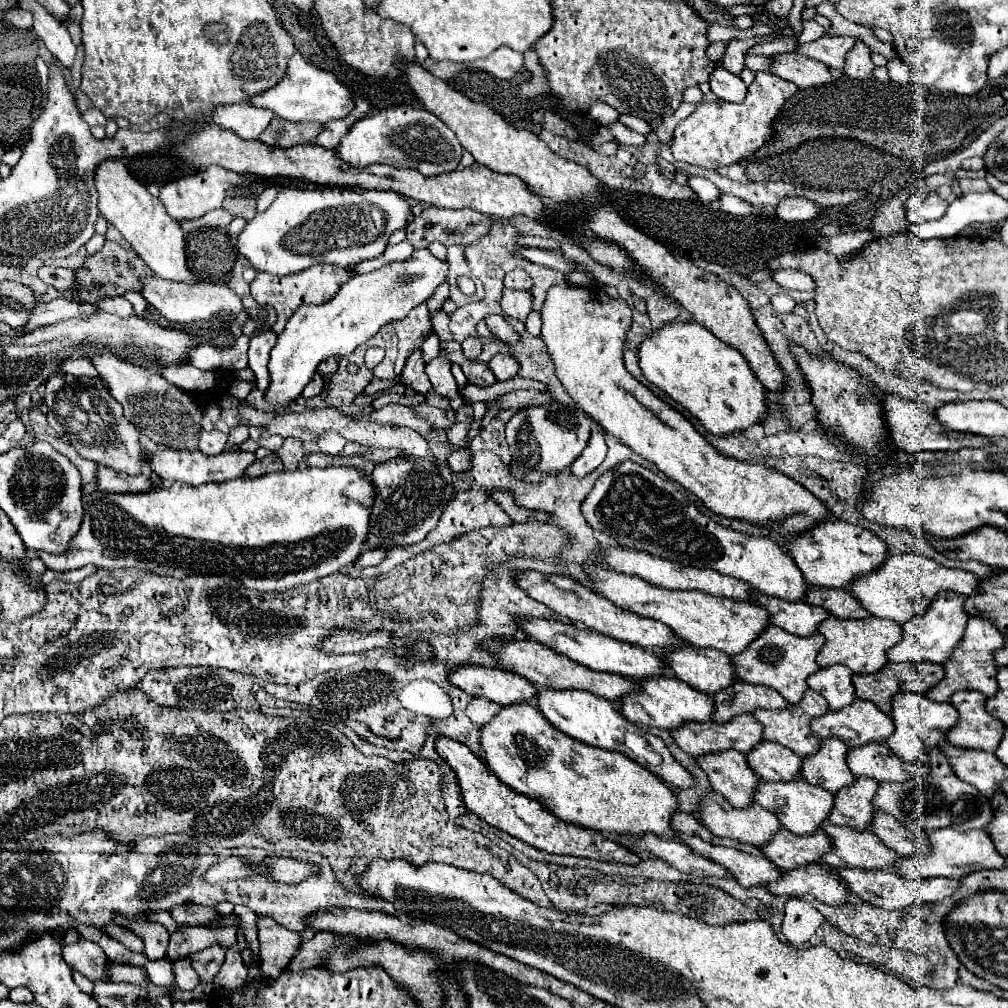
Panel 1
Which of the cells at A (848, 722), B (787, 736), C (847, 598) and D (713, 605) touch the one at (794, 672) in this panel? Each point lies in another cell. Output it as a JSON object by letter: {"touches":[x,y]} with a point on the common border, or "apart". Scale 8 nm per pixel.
{"A":"apart","B":{"touches":[801,699]},"C":"apart","D":{"touches":[753,641]}}

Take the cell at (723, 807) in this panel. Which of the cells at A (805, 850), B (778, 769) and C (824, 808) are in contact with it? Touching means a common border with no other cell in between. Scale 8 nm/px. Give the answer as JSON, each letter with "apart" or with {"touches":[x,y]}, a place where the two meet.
{"A":{"touches":[772,838]},"B":"apart","C":{"touches":[771,811]}}

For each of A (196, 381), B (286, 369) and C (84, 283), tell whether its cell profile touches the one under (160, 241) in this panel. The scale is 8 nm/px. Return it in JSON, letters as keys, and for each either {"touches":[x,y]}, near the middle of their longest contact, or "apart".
{"A":"apart","B":"apart","C":{"touches":[142,259]}}

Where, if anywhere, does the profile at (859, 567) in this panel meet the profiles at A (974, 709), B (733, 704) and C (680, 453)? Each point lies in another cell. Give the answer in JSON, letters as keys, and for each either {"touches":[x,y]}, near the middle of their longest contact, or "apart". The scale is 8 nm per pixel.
{"A":"apart","B":"apart","C":{"touches":[809,531]}}

